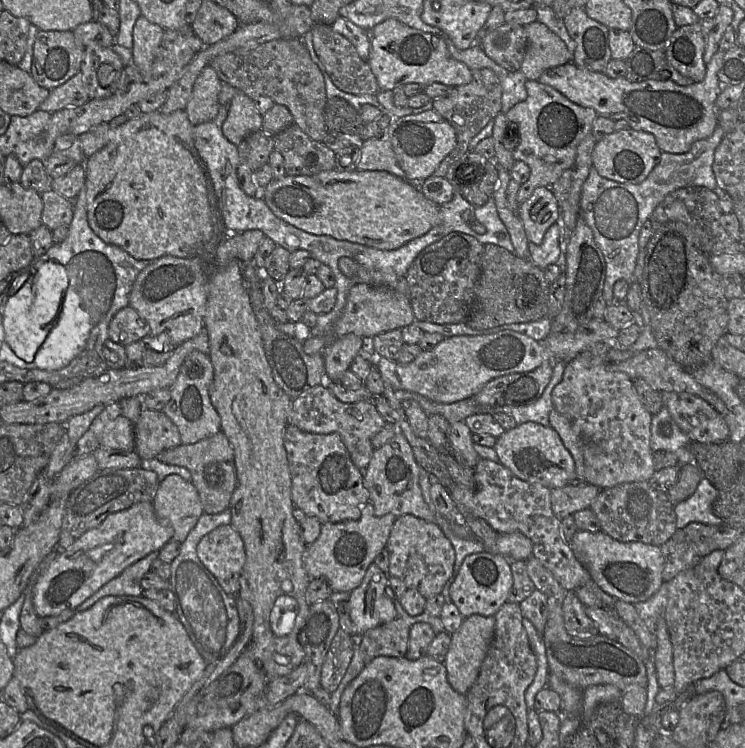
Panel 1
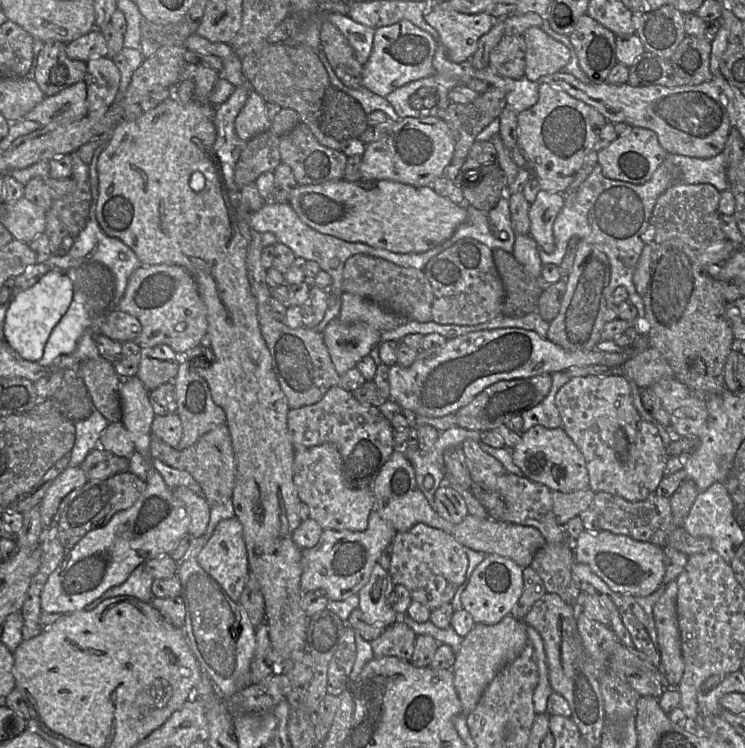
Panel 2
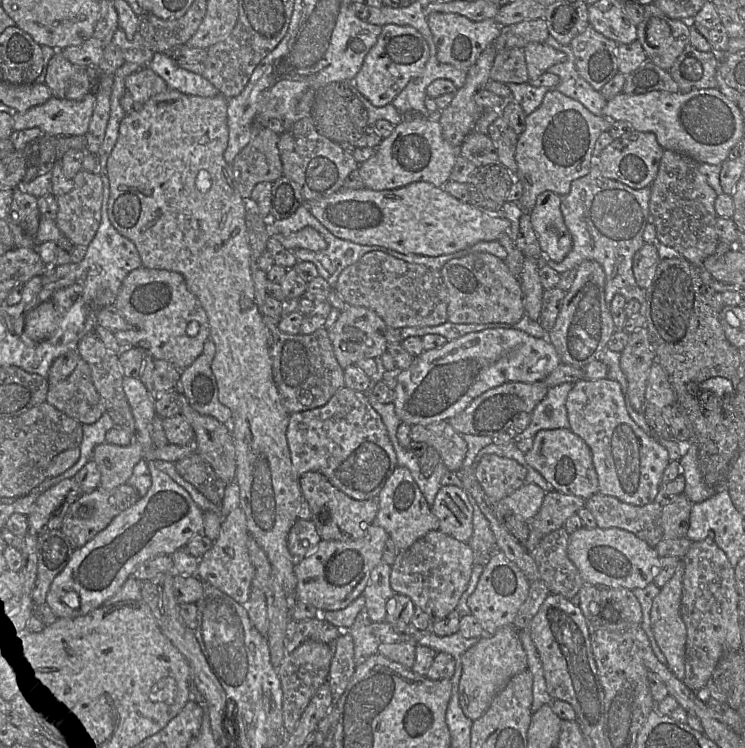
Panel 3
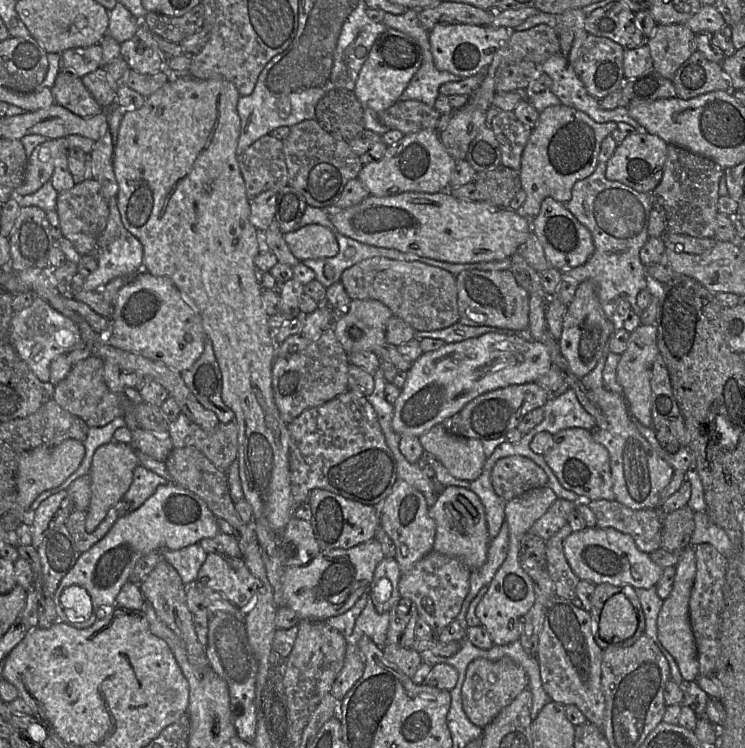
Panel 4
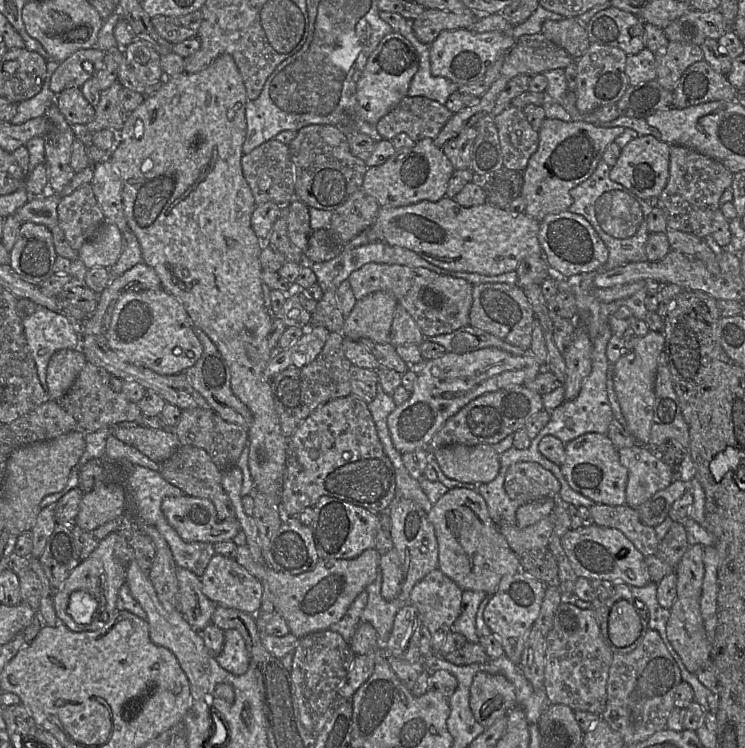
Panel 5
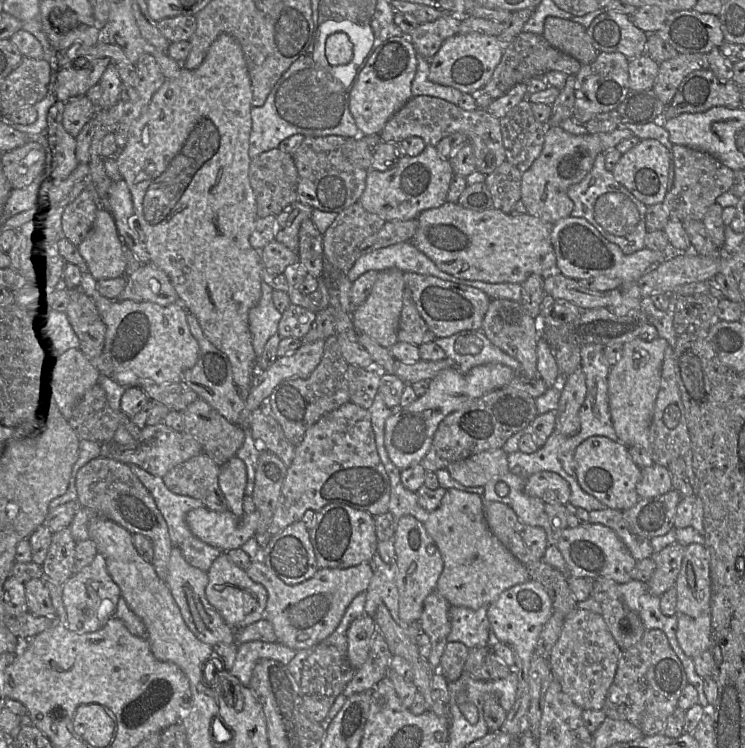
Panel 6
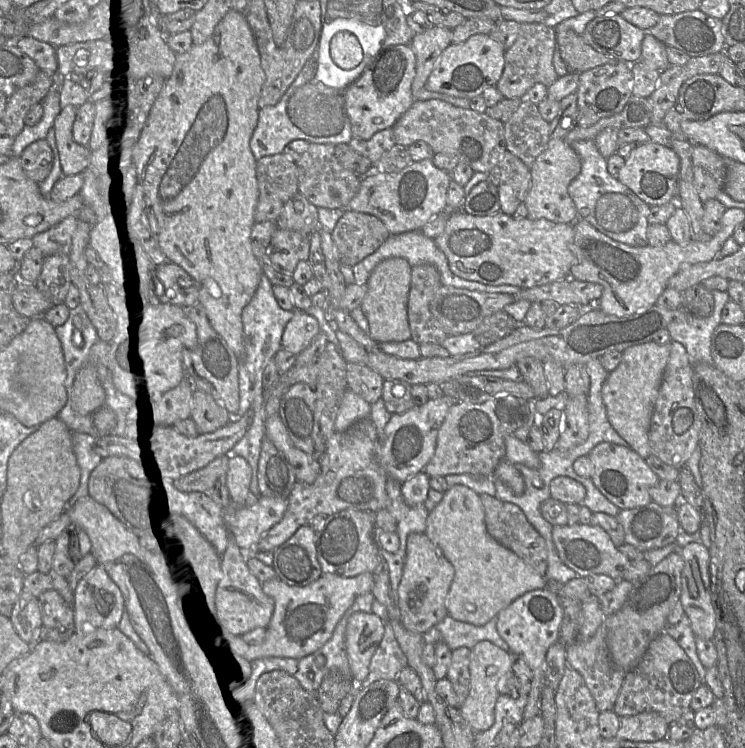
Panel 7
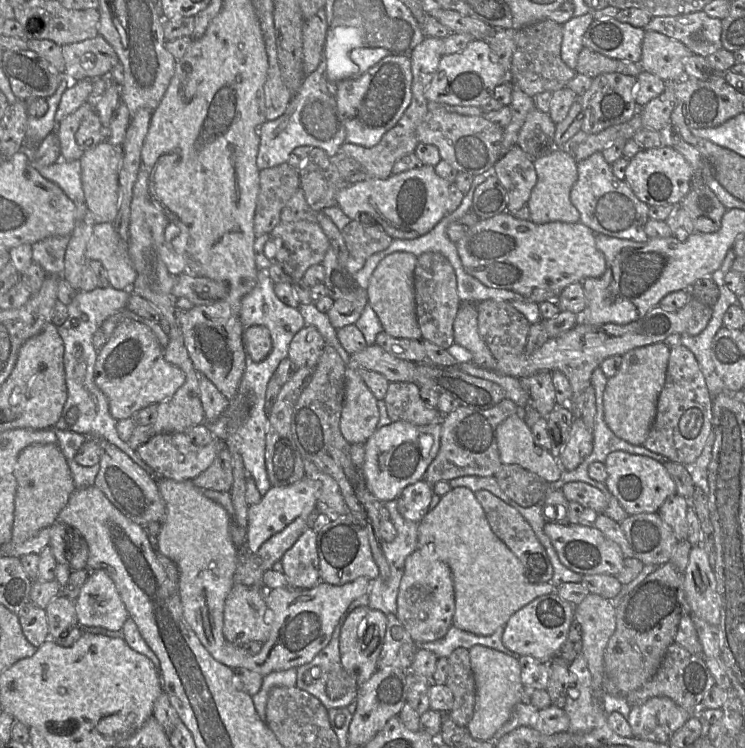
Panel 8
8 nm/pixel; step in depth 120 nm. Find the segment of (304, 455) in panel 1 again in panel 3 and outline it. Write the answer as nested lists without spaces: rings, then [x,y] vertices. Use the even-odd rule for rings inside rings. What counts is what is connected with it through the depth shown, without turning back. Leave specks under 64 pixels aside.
[[[306,472],[299,477],[303,500],[309,505],[310,520],[321,540],[351,542],[363,537],[374,523],[378,512],[377,498],[355,500],[334,487],[325,476],[318,472]]]

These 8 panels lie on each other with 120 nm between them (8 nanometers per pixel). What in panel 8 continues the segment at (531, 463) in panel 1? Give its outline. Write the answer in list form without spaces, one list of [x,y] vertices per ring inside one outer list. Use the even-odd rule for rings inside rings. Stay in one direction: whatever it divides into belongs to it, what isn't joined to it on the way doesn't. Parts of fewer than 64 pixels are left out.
[[[613,451],[604,464],[607,471],[604,484],[628,515],[658,512],[665,500],[676,494],[676,485],[664,465],[650,456]]]

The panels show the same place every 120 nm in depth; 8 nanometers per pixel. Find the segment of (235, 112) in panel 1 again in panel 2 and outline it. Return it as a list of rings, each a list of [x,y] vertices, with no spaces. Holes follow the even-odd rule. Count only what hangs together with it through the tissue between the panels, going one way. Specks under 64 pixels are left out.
[[[251,91],[238,113],[235,122],[235,132],[243,141],[249,141],[257,134],[269,130],[271,121],[265,114],[265,101],[255,91]]]

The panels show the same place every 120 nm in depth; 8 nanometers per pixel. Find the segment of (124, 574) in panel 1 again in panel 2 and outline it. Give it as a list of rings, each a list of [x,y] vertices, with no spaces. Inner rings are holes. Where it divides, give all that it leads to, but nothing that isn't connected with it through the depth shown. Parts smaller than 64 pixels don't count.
[[[140,564],[122,584],[106,590],[100,597],[89,603],[85,609],[92,610],[105,599],[119,595],[129,595],[144,602],[151,602],[154,597],[151,590],[153,580],[153,577],[145,569],[144,564]]]

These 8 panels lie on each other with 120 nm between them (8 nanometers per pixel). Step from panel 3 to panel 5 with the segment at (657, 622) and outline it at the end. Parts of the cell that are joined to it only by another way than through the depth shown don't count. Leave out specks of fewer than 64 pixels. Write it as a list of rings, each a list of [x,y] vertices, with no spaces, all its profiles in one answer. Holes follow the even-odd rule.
[[[701,545],[690,546],[675,567],[677,575],[676,598],[670,608],[670,617],[666,624],[666,635],[671,646],[691,673],[696,673],[699,667],[711,658],[712,650],[712,643],[706,636],[700,612],[704,577],[703,548]]]

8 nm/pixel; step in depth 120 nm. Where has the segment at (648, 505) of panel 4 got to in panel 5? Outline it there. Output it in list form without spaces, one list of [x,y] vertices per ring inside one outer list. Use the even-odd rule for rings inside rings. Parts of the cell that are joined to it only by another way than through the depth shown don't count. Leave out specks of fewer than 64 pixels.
[[[645,445],[618,449],[620,462],[628,471],[626,505],[637,508],[675,479],[675,473]]]

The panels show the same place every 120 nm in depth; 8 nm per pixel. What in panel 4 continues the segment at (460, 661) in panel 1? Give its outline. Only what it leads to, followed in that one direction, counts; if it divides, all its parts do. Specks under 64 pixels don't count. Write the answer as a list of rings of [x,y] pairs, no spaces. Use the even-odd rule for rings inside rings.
[[[509,658],[497,661],[475,659],[468,665],[462,684],[461,698],[464,712],[473,724],[483,729],[526,688],[525,671]]]

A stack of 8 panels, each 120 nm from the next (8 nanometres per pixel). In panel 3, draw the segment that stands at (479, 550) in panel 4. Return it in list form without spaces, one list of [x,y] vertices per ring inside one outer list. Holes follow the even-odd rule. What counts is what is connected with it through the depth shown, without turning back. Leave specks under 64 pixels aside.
[[[441,486],[431,511],[438,519],[438,530],[460,542],[469,542],[473,535],[473,506],[462,487]]]

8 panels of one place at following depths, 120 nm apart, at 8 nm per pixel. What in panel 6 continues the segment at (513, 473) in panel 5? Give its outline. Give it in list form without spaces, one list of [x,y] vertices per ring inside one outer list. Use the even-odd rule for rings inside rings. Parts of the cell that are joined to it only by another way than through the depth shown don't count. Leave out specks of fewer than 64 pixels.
[[[541,471],[527,478],[525,493],[542,499],[545,503],[569,503],[569,483],[555,472]]]

